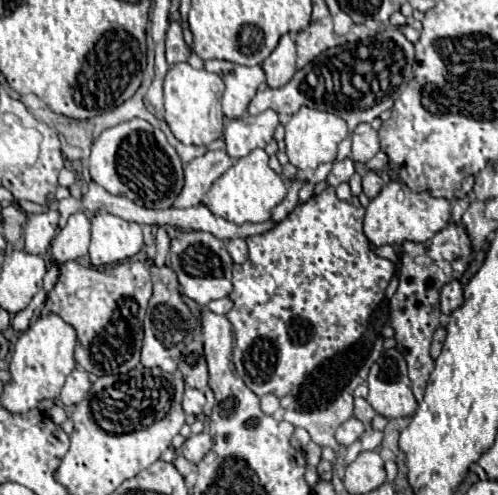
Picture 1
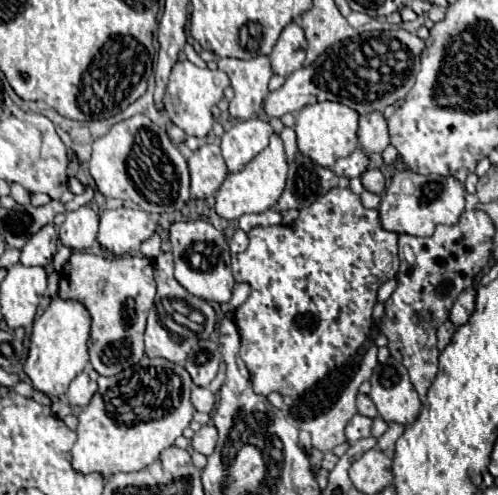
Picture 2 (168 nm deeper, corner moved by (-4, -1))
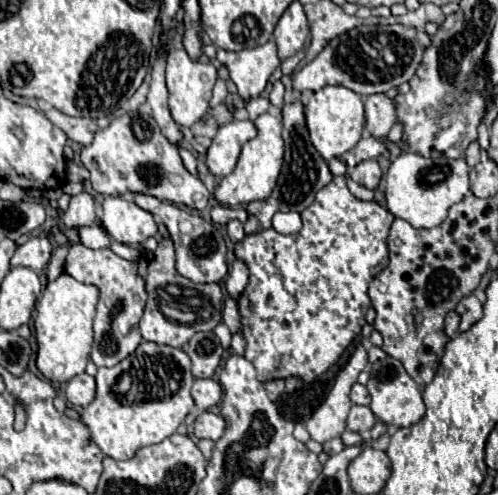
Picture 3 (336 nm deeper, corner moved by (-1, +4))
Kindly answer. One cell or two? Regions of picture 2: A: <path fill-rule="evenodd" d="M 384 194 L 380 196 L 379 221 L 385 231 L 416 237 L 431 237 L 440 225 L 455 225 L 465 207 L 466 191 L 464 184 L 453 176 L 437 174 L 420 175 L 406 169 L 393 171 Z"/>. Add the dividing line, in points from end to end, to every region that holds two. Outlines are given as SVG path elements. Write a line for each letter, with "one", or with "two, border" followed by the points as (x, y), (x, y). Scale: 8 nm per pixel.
A: one

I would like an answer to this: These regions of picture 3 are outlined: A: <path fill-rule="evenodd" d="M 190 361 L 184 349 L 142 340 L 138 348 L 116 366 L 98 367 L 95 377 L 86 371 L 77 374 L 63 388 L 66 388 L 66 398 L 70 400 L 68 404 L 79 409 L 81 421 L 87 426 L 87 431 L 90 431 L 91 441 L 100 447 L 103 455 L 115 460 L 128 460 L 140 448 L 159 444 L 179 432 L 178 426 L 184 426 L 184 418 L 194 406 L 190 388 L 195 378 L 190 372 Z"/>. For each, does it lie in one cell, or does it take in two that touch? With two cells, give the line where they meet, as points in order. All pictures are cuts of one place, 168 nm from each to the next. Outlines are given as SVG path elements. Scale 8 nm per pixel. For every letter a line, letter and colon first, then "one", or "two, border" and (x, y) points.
A: two, border (95, 377), (95, 396), (84, 407), (79, 409)

